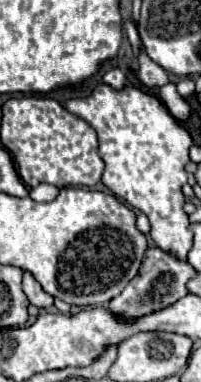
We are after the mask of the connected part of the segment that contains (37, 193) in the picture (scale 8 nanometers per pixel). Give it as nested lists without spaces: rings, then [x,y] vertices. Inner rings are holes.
[[[39,184],[37,188],[31,188],[31,198],[37,202],[43,202],[43,200],[51,202],[57,194],[59,194],[59,188],[51,184]]]

